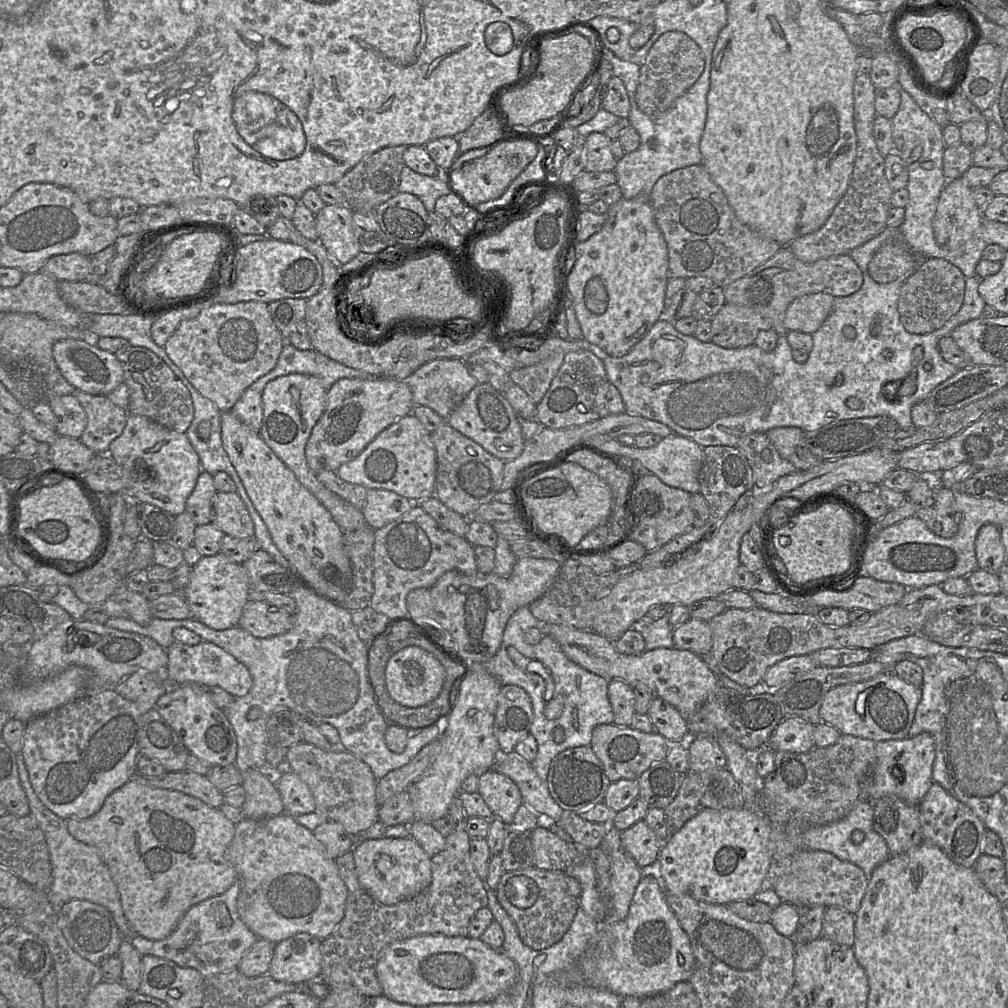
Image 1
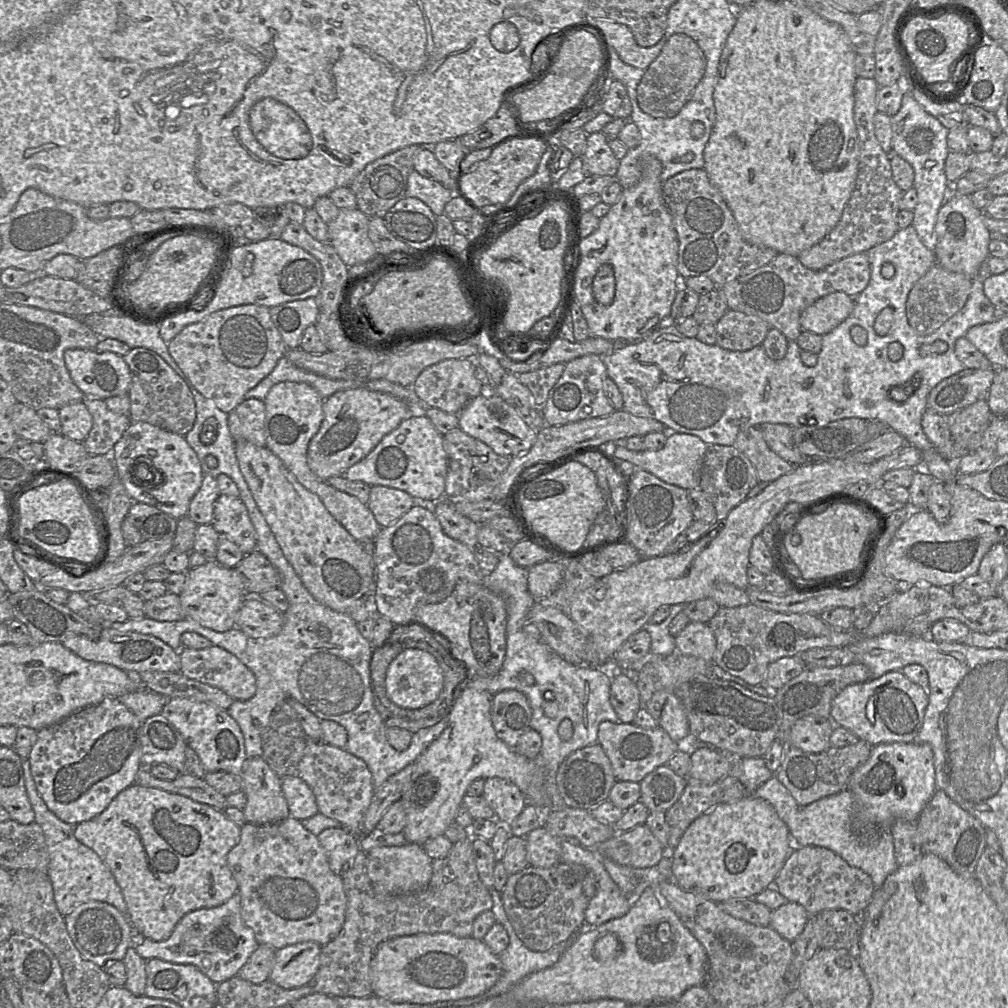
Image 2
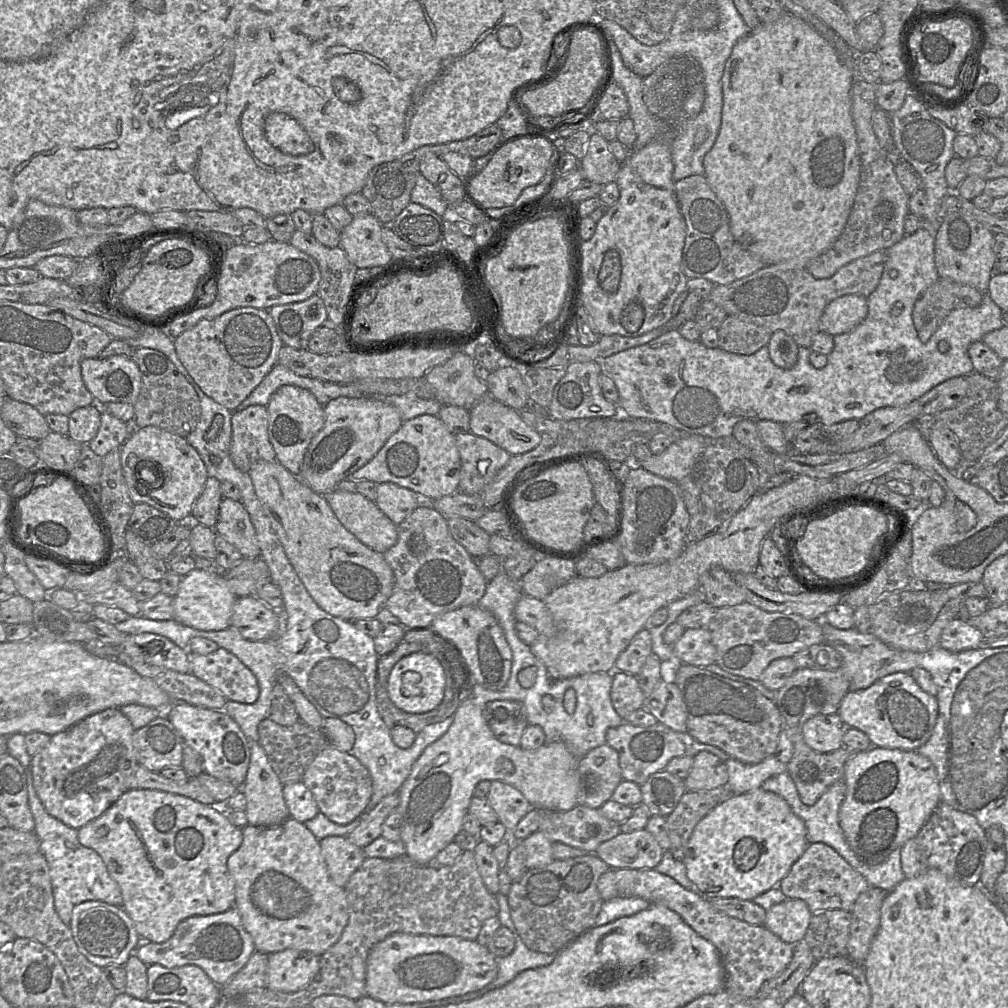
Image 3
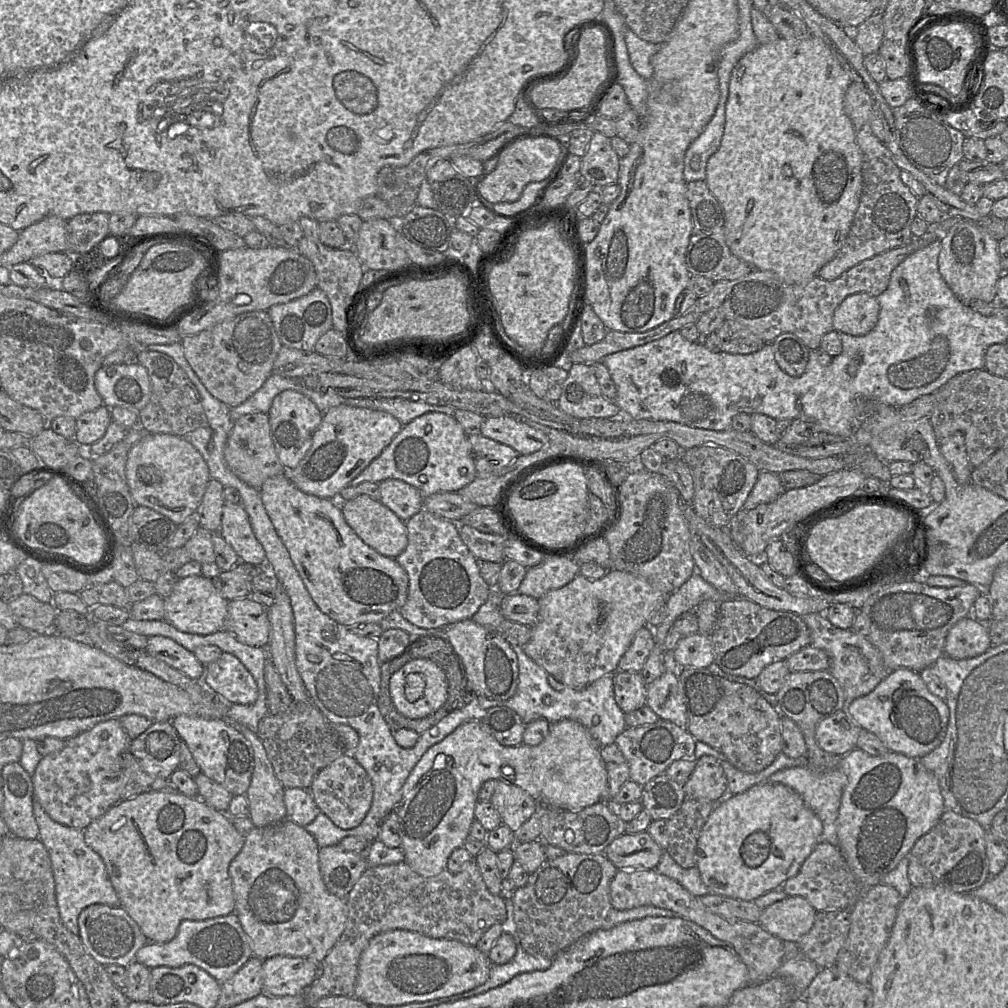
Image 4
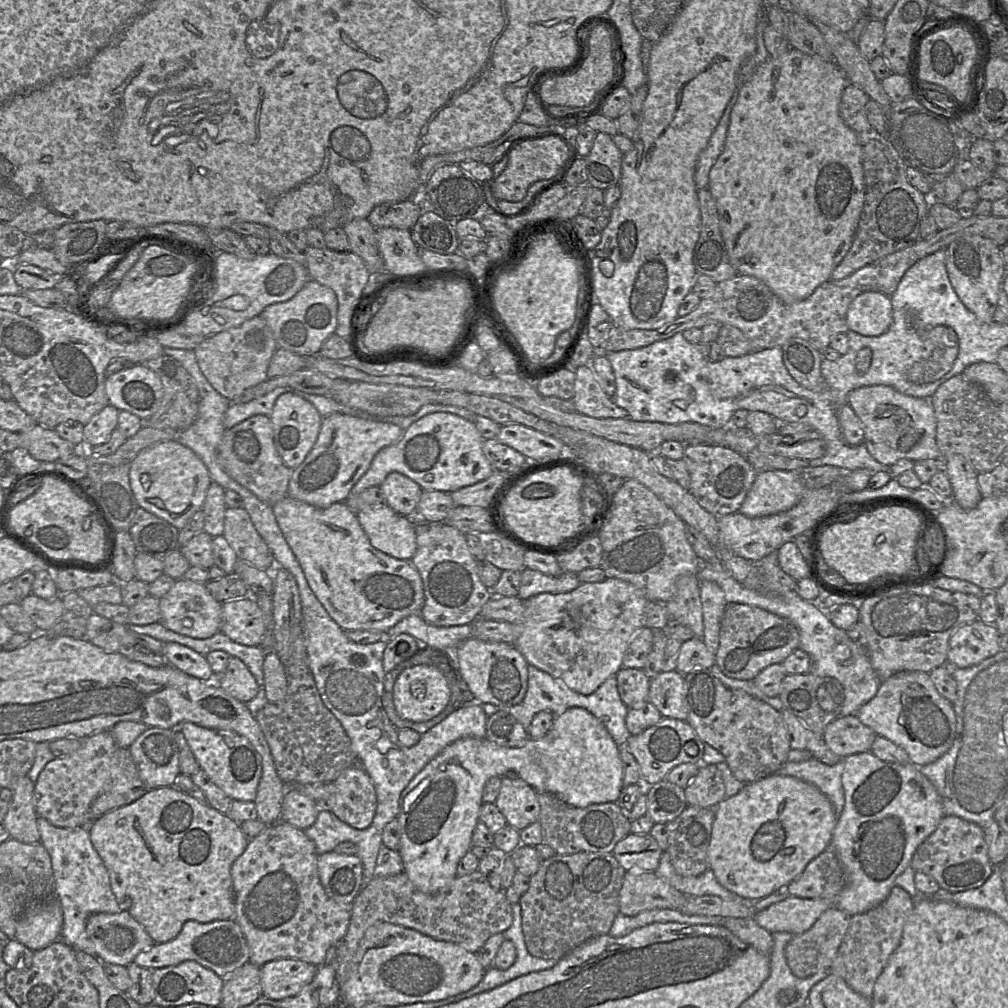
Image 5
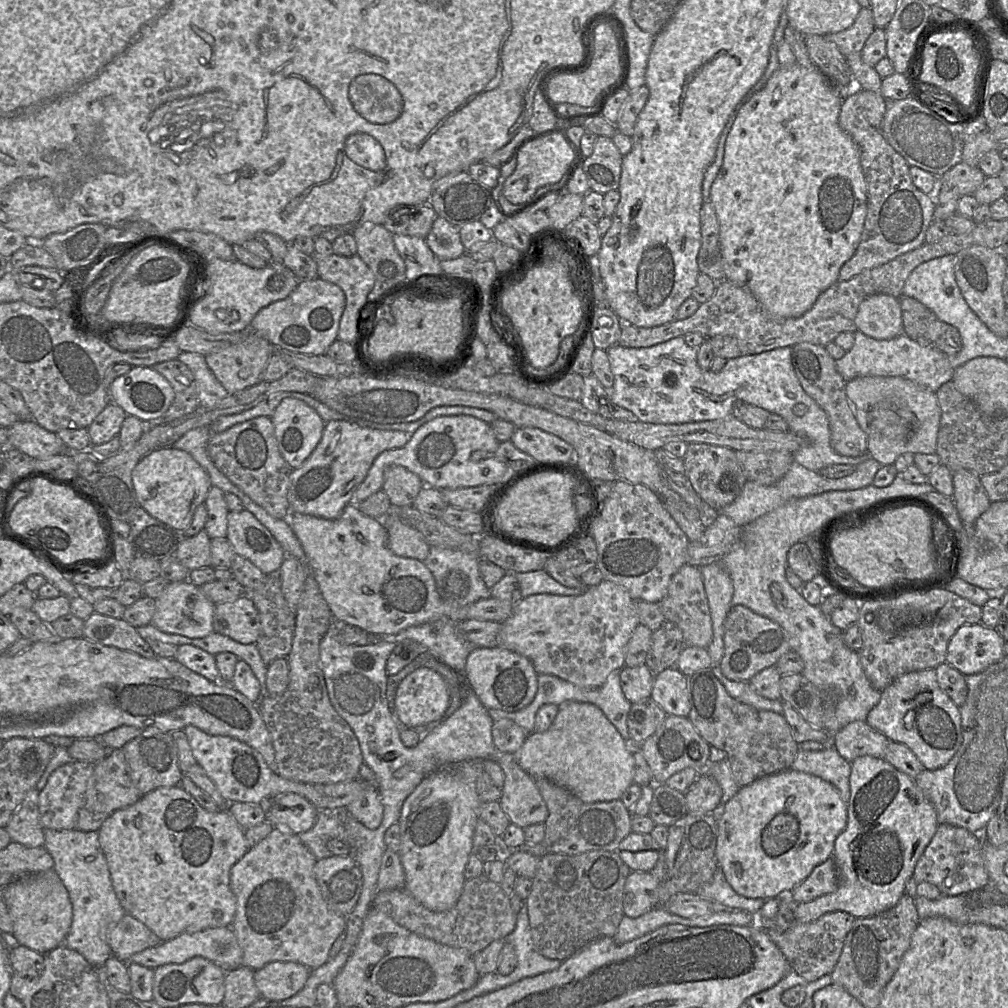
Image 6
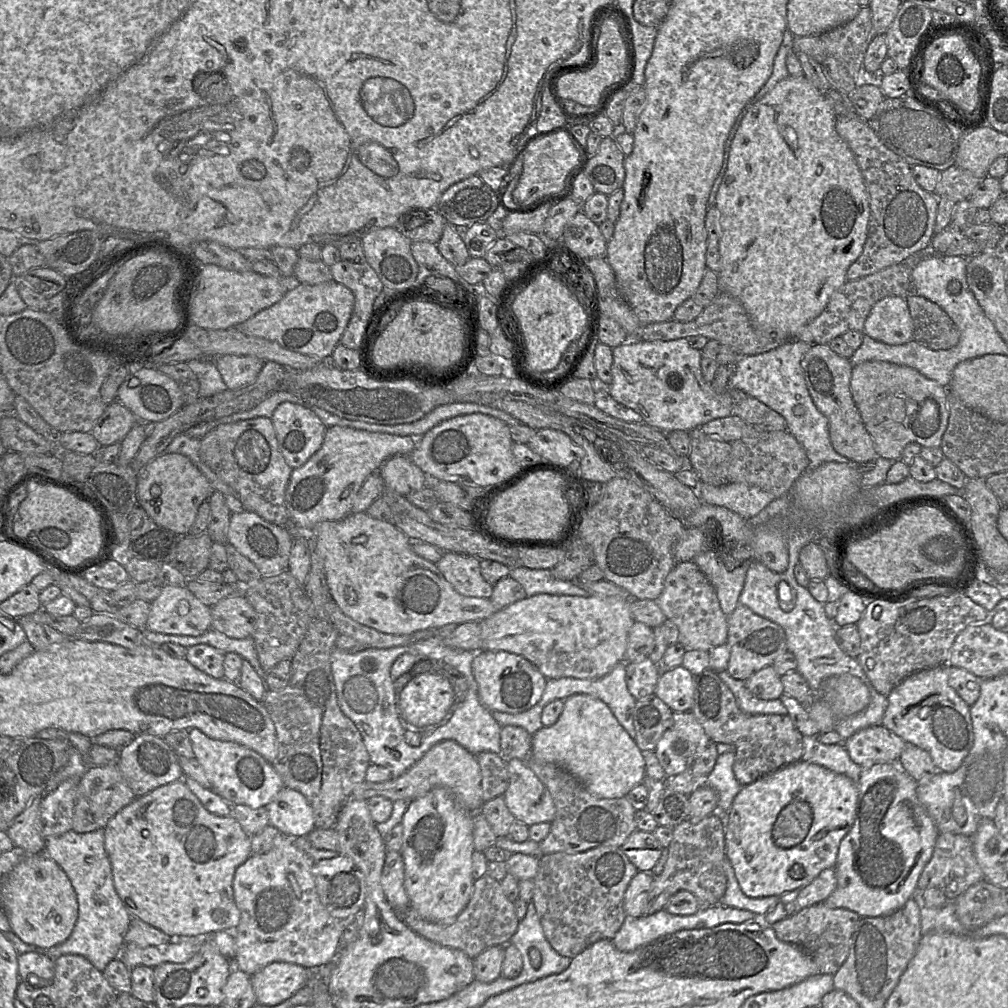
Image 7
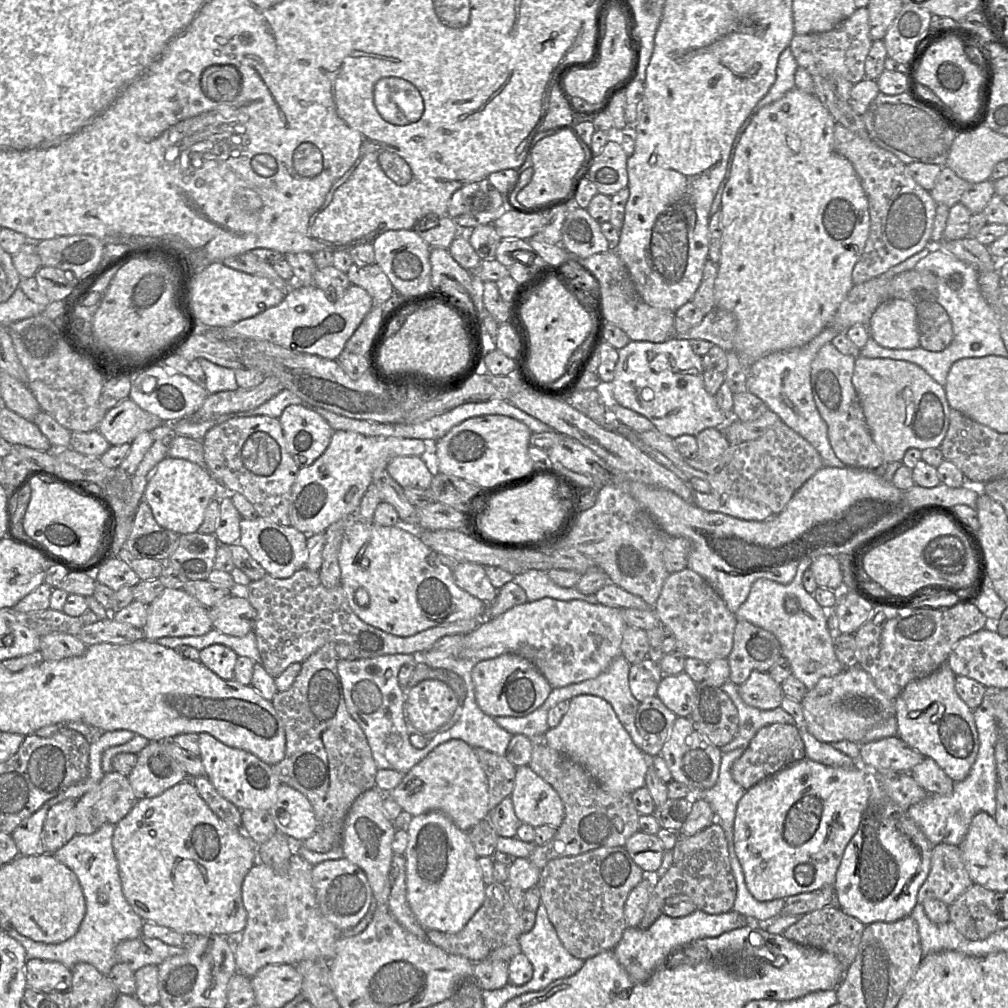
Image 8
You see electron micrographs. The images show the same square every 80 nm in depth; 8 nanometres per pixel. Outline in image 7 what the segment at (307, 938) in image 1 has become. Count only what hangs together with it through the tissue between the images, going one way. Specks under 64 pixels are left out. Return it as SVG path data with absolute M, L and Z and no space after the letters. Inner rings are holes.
M271 963L253 976L251 984L258 1004L275 1006L292 997L307 982L310 971L292 963Z

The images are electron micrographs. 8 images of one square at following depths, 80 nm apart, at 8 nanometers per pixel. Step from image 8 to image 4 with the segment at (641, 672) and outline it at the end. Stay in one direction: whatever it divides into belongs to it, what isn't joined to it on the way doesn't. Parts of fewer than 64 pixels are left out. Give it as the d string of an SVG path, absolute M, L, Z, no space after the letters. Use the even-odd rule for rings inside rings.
M617 671L613 682L615 701L624 714L646 705L647 685L640 672Z

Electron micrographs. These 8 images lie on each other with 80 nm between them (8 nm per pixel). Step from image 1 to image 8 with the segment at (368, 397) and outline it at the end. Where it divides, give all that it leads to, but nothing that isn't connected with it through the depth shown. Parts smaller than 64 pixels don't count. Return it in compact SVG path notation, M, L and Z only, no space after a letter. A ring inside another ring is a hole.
M334 431L325 452L297 473L291 488L290 526L307 536L325 532L343 516L356 513L377 468L386 468L397 456L421 457L426 449L427 442L421 439L364 436L353 431Z

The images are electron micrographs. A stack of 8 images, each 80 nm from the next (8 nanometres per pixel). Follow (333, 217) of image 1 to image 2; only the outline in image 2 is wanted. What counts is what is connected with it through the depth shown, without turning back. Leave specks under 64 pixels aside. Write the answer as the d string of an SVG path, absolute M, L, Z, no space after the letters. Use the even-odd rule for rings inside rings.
M340 209L336 219L327 224L329 243L348 267L378 255L368 237L368 221L369 217L358 209Z

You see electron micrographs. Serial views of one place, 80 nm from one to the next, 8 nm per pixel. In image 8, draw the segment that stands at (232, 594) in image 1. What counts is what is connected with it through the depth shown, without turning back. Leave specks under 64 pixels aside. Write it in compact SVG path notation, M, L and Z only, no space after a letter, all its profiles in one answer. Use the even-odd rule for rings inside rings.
M165 588L163 592L147 606L146 623L142 628L143 639L156 641L164 637L202 636L213 629L209 609L184 589Z

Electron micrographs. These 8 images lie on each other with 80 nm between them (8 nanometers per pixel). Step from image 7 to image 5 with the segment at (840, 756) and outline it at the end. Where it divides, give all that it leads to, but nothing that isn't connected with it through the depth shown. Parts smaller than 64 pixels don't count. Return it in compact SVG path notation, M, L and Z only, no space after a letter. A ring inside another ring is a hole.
M791 749L787 756L788 762L785 762L774 774L796 777L815 785L830 800L834 811L839 816L845 804L842 785L843 760L829 766L811 756L807 750Z

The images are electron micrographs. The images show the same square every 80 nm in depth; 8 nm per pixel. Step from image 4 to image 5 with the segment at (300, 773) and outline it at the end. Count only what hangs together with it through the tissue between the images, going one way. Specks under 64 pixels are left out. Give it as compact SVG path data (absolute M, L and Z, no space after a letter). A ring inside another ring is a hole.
M303 632L292 643L286 673L288 688L285 697L275 703L267 702L255 715L269 745L276 773L285 785L333 782L344 769L353 765L356 755L341 723L321 700L309 669Z

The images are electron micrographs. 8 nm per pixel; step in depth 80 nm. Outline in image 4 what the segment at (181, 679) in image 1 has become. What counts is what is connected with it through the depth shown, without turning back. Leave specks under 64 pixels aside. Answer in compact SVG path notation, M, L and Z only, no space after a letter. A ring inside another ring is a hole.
M226 652L204 667L202 682L212 693L229 705L251 705L258 697L258 687L251 673L238 658Z

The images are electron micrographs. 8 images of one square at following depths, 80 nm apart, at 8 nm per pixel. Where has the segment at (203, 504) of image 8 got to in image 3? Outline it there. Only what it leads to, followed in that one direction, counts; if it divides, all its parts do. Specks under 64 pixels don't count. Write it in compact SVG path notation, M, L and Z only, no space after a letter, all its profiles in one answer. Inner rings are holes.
M152 425L138 428L120 447L120 462L129 497L134 504L148 504L176 522L190 520L193 505L201 495L208 475L200 455L186 437ZM149 467L163 478L163 485L158 489L149 490L139 481L138 469L143 471Z

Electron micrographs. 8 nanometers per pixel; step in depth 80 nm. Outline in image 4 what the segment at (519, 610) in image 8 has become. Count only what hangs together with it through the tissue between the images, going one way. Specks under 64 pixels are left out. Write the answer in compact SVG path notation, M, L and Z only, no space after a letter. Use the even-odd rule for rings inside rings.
M608 569L598 580L578 574L567 585L548 591L538 599L538 620L531 627L530 640L522 648L548 675L566 687L582 690L602 676L619 671L618 663L635 634L648 625L650 615L658 606L665 603L666 599L667 595L655 589L647 580L629 572Z

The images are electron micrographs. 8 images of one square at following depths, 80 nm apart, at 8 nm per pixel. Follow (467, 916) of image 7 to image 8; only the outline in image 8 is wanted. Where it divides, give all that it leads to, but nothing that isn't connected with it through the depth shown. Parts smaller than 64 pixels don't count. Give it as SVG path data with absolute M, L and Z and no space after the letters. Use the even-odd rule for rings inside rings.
M498 882L486 885L483 904L461 931L444 933L436 930L427 930L427 941L449 954L463 956L473 963L486 959L493 950L517 941L522 934L520 913L510 901L507 887L506 884Z

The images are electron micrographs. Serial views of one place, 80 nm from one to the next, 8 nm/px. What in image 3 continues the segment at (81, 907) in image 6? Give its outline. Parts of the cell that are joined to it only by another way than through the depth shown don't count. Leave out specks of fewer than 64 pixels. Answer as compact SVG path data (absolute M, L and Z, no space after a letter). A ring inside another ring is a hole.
M31 767L26 769L26 778L29 806L35 822L34 832L40 840L40 851L49 866L54 905L61 920L69 926L73 908L86 901L102 901L122 907L121 890L110 876L102 858L93 849L79 842L75 828L65 825L45 810L33 786Z

